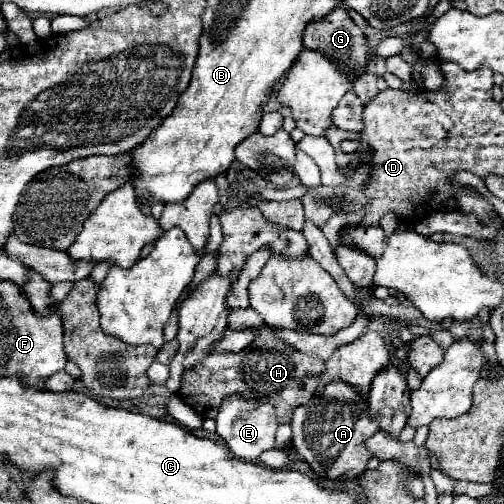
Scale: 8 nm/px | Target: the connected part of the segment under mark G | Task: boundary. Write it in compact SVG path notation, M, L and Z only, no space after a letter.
M335 8L329 18L321 22L311 22L303 34L303 46L307 50L323 52L329 60L333 60L345 74L351 74L353 78L361 76L367 70L367 62L371 60L371 48L367 44L367 38L363 30L347 16L345 8Z

